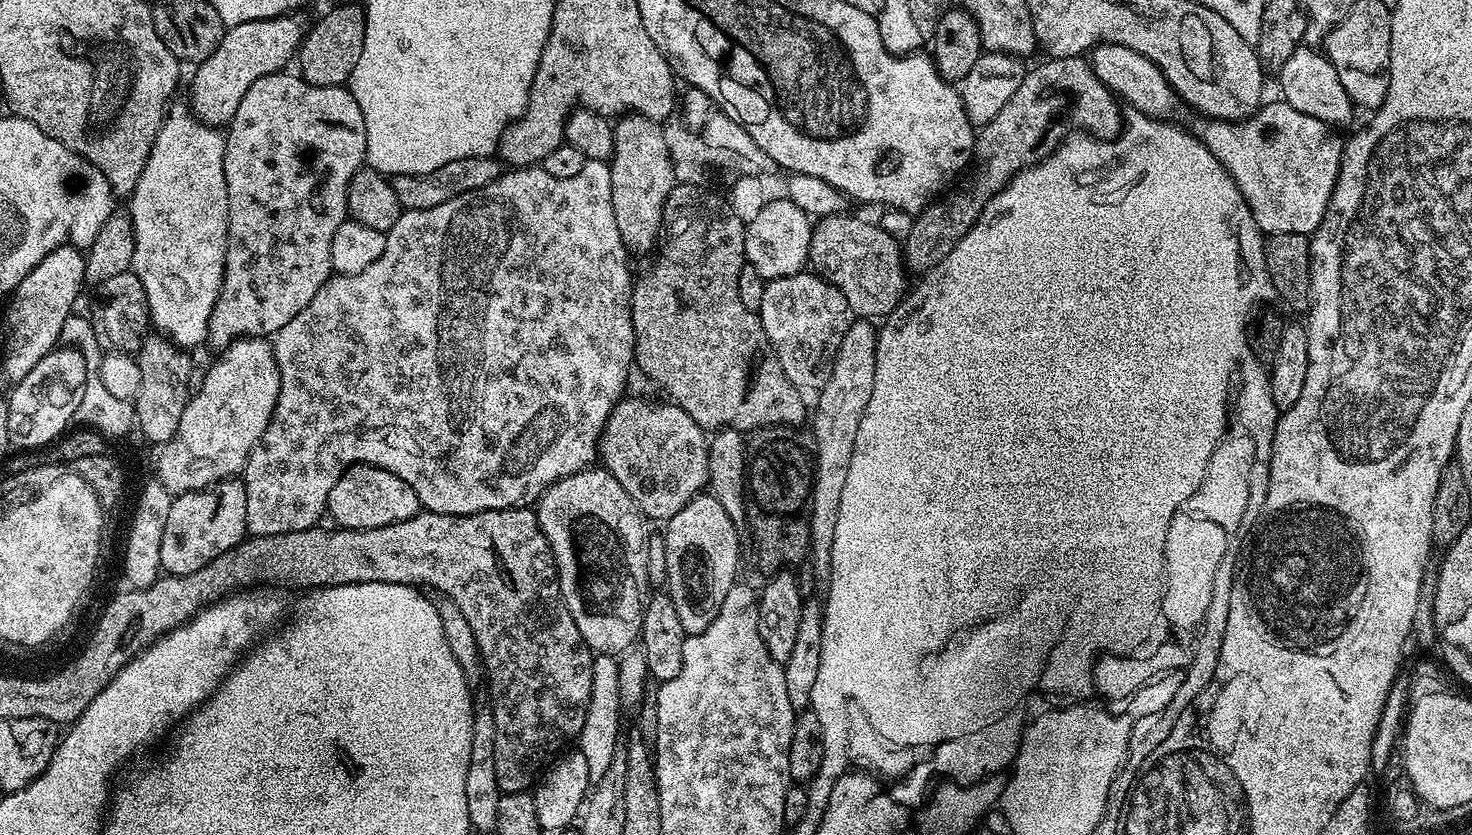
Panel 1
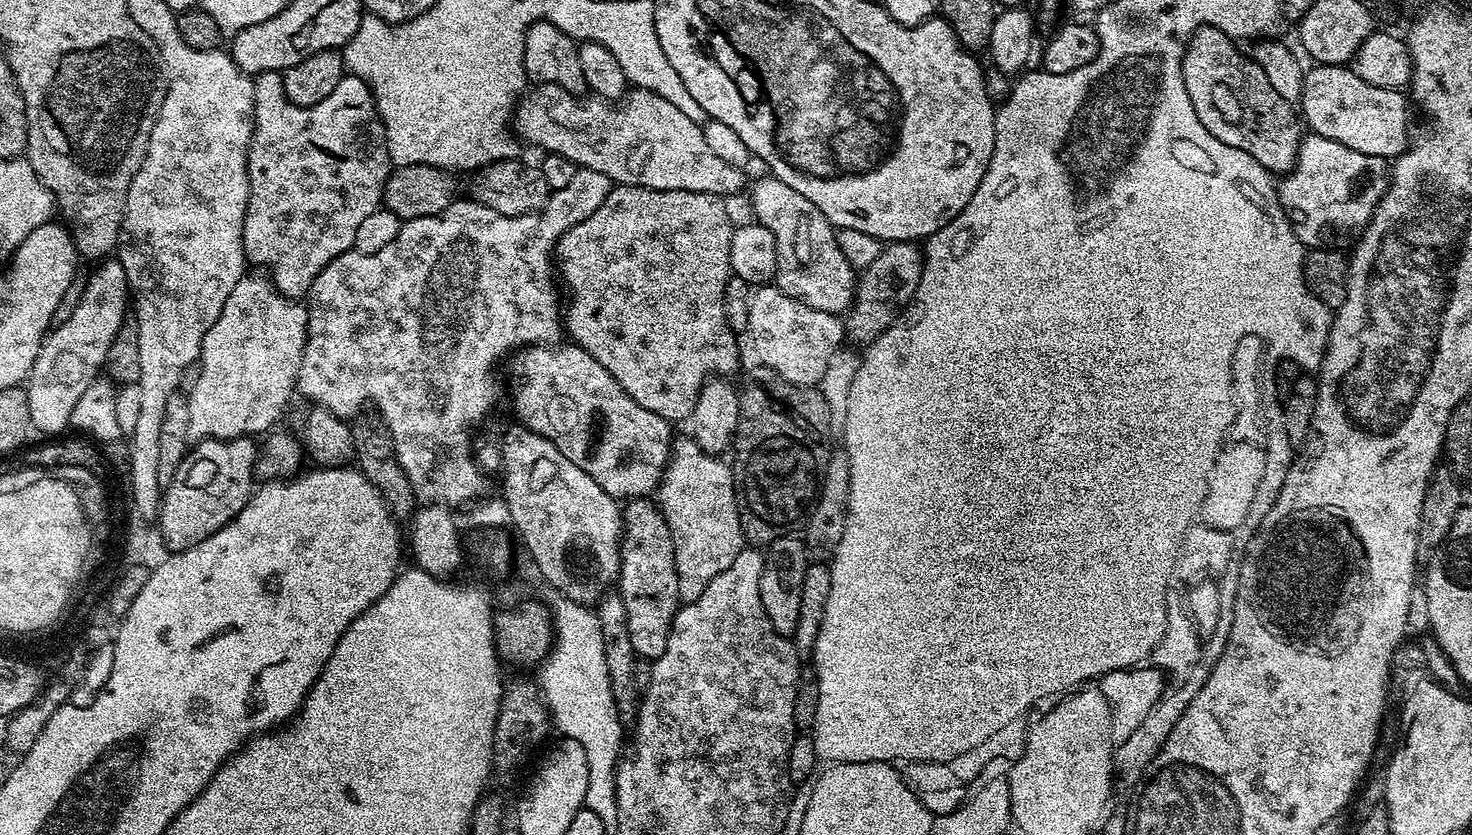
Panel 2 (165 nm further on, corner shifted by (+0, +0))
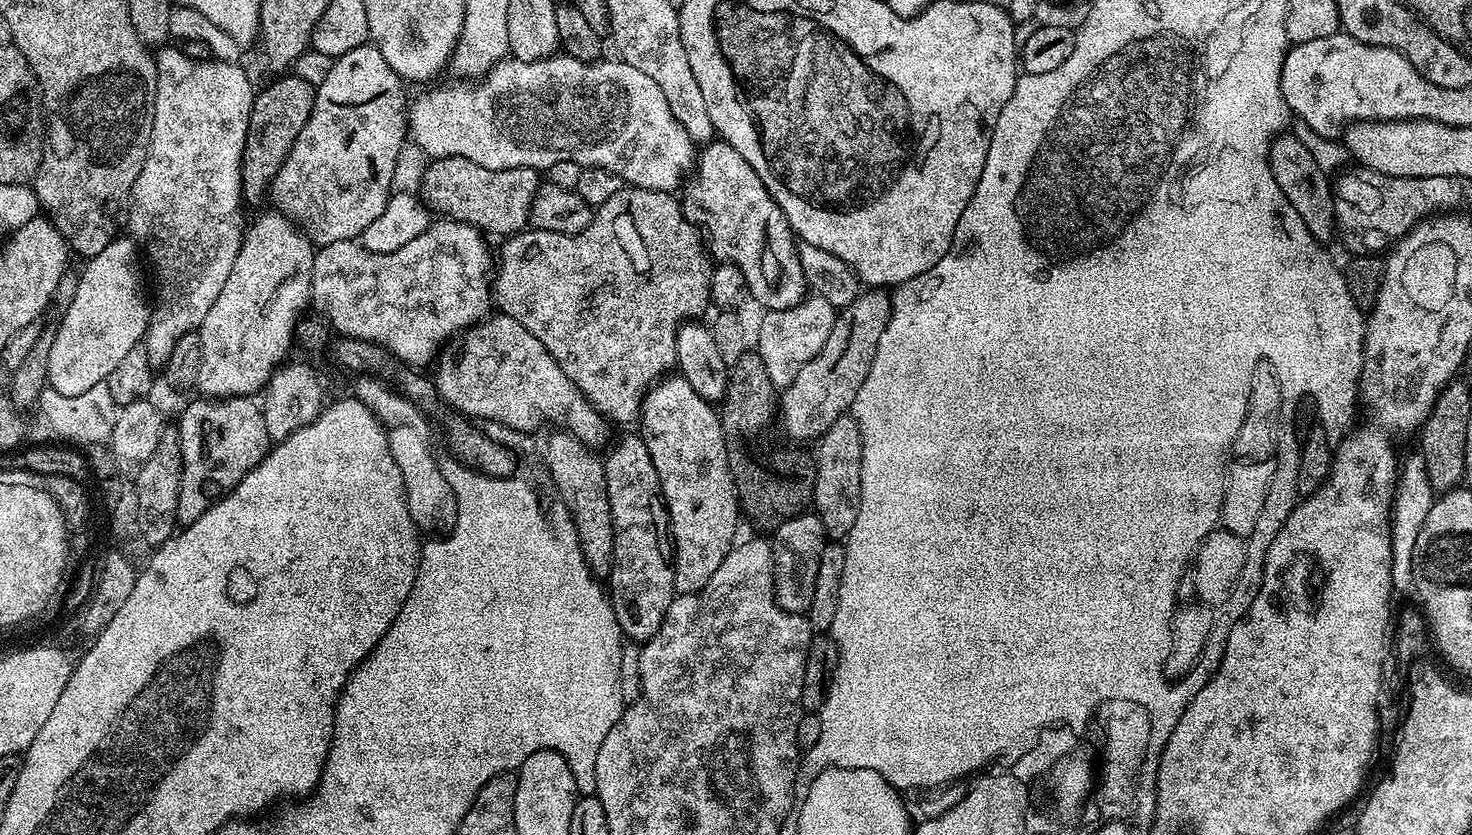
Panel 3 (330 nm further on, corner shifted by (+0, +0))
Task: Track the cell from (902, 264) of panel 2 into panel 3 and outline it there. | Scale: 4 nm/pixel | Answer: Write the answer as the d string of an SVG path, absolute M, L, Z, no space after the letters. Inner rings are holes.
M884 290L861 291L852 302L837 311L830 338L826 338L822 350L818 350L818 354L798 370L794 382L779 393L778 423L790 439L815 441L838 417L851 409L858 386L862 386L866 374L870 374L878 338L882 338L882 330L886 330L891 313L892 298Z

